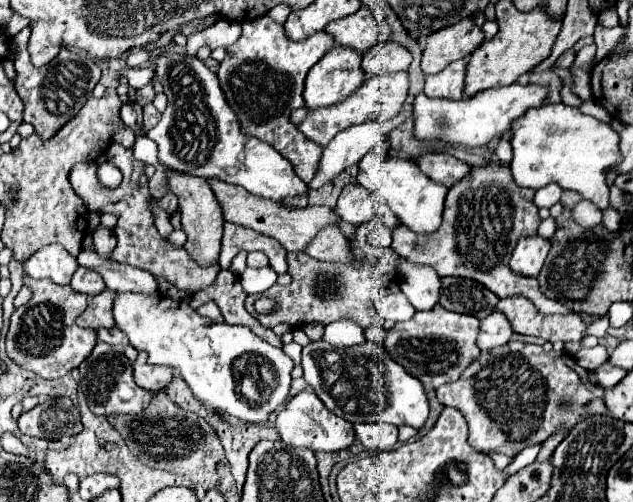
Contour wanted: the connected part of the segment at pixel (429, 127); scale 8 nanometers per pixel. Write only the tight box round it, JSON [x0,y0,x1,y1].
[414,85,550,147]

